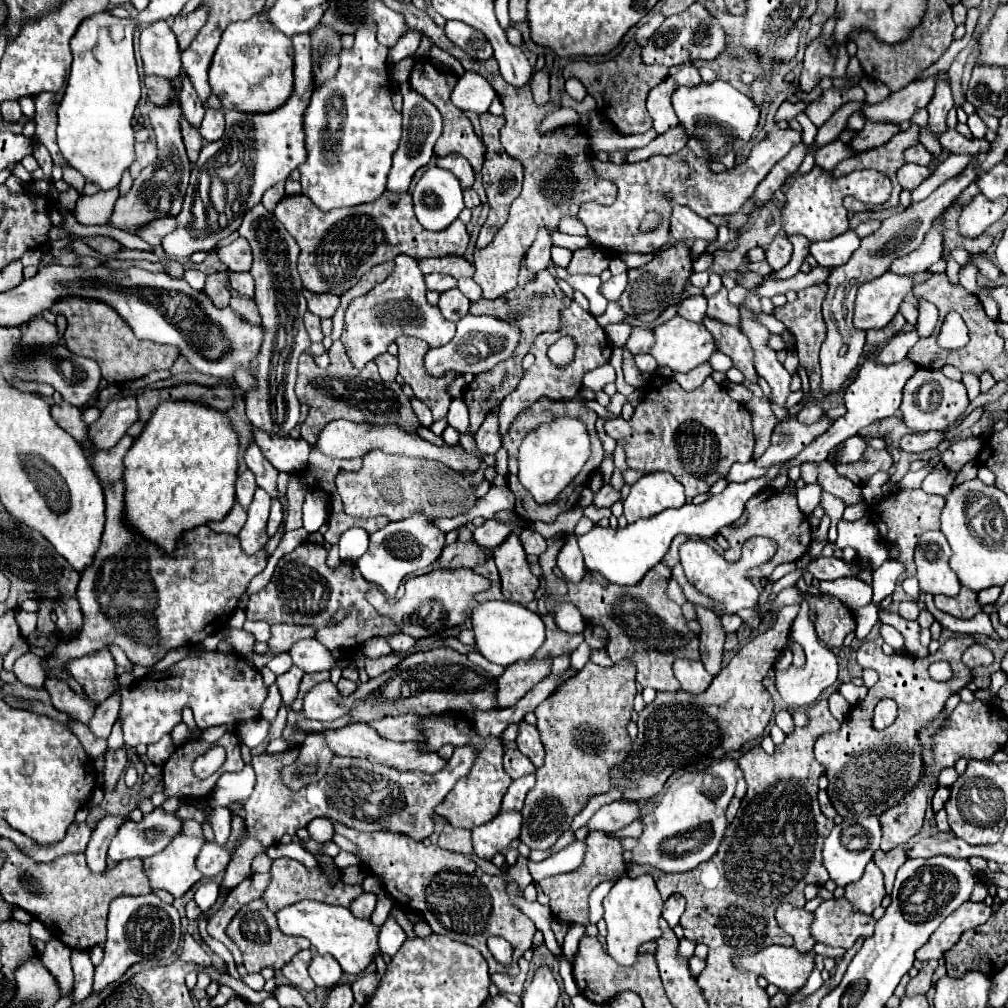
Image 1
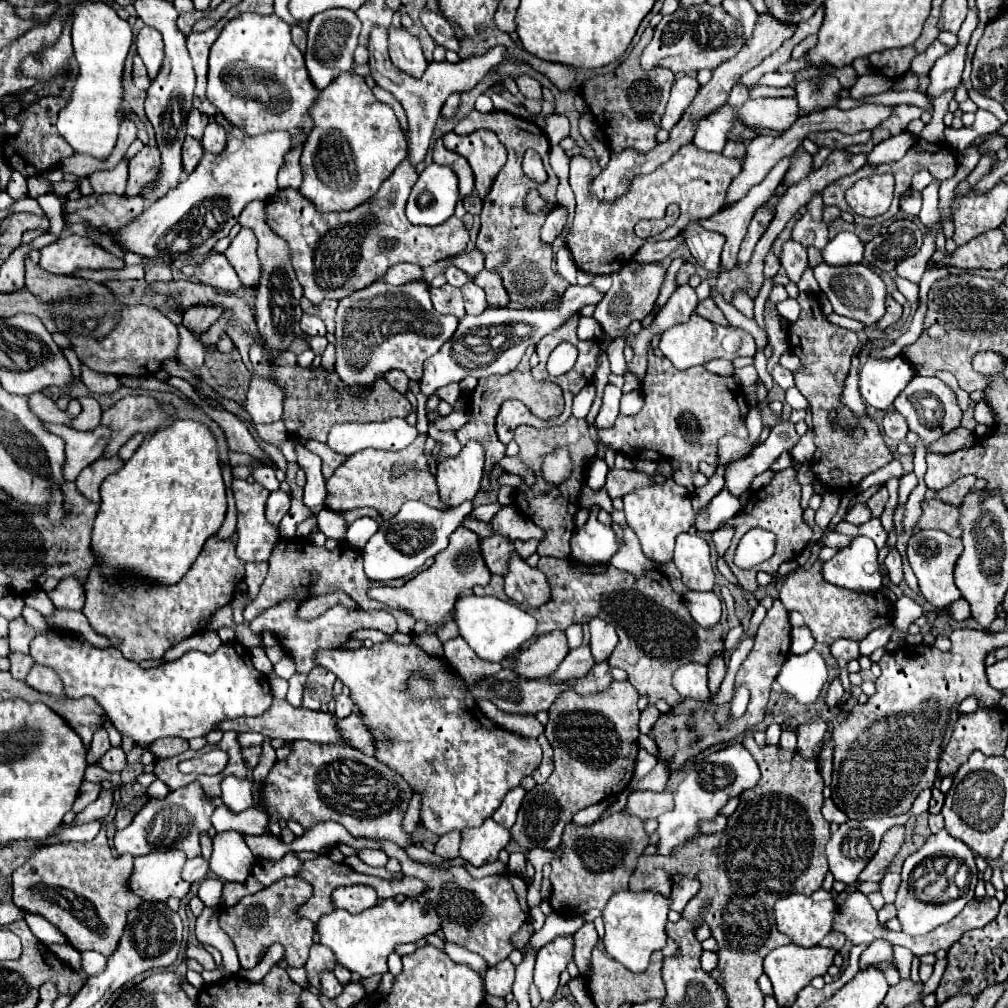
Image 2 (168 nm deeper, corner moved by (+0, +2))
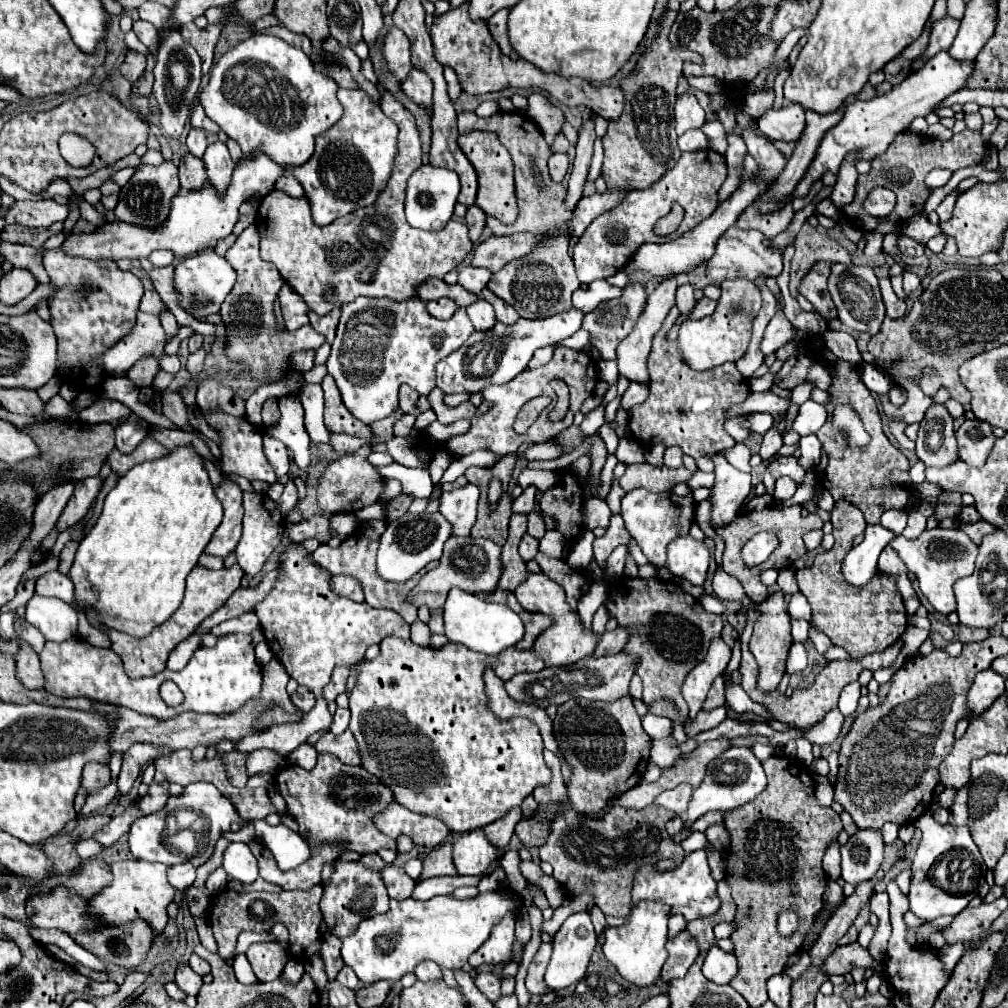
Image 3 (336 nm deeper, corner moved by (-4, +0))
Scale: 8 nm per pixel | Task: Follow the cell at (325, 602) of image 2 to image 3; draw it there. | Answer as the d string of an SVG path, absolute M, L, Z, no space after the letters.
M339 576L339 578L331 578L331 590L337 594L337 596L345 596L349 600L355 600L355 602L363 602L363 592L361 592L361 586L359 582L355 582L353 578L347 578L347 576Z

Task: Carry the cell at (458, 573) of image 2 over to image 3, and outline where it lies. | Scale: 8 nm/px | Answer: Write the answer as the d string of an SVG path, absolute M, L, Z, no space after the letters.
M451 536L445 542L443 548L443 556L437 568L429 570L419 584L409 592L407 602L411 602L413 606L421 608L427 606L429 610L439 610L445 606L447 594L453 586L467 590L467 592L475 592L475 594L489 594L493 588L497 588L497 582L501 578L501 546L497 546L491 540L485 538L473 538L473 536Z

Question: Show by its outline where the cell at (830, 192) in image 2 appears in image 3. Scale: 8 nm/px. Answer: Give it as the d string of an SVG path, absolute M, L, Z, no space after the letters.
M963 130L959 134L955 134L951 140L941 142L929 136L917 136L913 132L901 132L895 142L879 156L873 160L871 164L871 172L869 174L861 174L855 186L855 198L851 204L843 206L845 214L851 218L857 218L857 224L861 226L861 230L869 232L877 226L877 220L873 216L869 216L863 210L863 198L875 188L875 186L887 186L891 190L895 190L897 194L897 206L895 210L887 216L887 220L895 220L895 222L905 222L909 216L917 214L923 210L923 204L927 200L927 196L931 194L931 190L925 186L925 176L933 170L933 168L945 168L945 170L959 170L959 168L967 168L973 164L979 164L985 156L983 152L983 140L979 132L971 132L971 130Z

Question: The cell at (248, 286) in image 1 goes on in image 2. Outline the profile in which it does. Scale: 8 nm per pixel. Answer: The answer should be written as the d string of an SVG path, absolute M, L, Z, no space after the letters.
M209 254L201 264L187 264L181 268L181 272L187 278L195 278L199 284L213 286L223 292L239 292L243 286L237 278L237 272L229 264L229 260L223 254Z

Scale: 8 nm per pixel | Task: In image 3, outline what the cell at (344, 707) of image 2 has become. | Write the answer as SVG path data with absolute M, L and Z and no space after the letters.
M337 708L335 716L333 716L333 724L331 724L331 732L333 734L341 734L345 732L349 726L349 710L347 708Z

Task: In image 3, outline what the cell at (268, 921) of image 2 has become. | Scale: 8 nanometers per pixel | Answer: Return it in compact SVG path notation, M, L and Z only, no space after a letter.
M317 884L309 890L283 890L279 894L269 892L229 892L223 890L215 896L211 912L209 912L209 924L213 928L215 940L219 944L219 956L221 958L233 958L235 956L235 944L237 936L243 930L251 932L269 932L273 924L281 922L289 930L289 952L293 958L309 960L313 954L319 952L321 946L321 934L319 934L319 900L323 896L323 886Z

